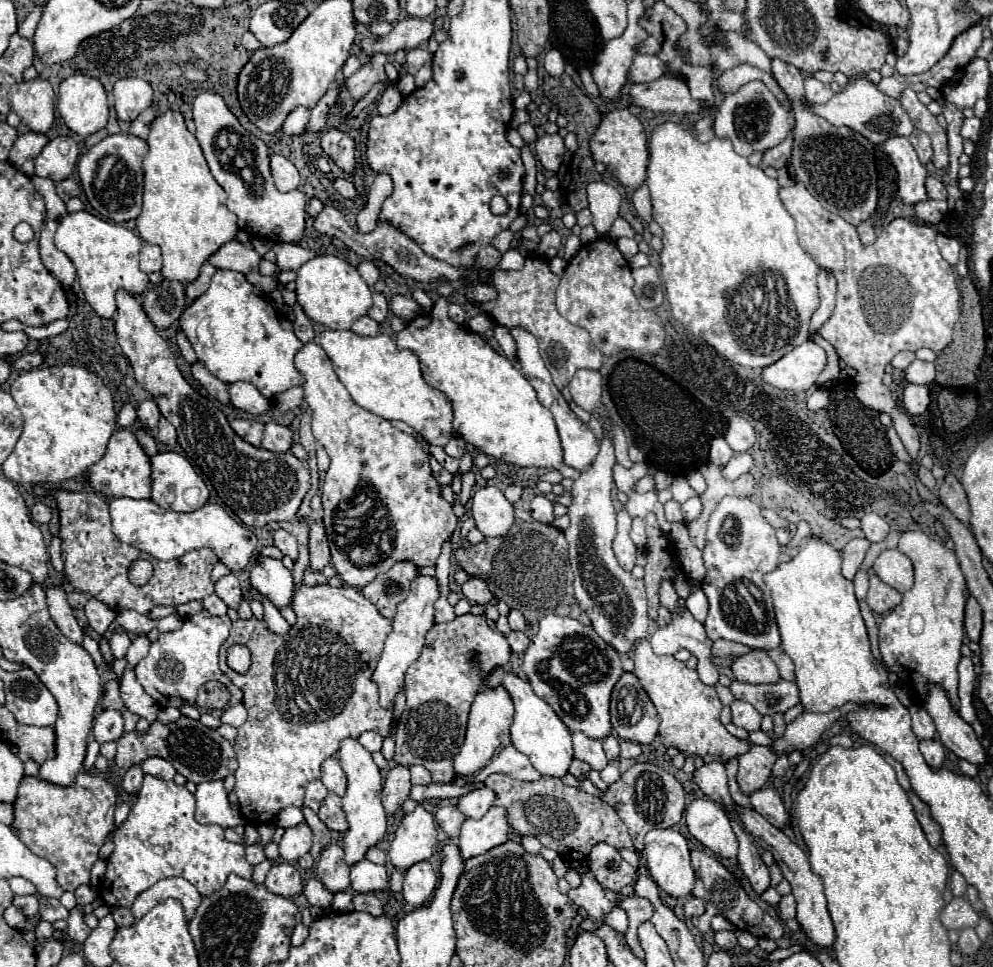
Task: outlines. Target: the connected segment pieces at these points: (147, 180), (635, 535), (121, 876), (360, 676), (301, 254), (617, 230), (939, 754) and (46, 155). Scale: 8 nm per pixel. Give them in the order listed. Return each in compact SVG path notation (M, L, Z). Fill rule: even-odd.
M168 111L152 121L148 155L144 157L144 205L136 229L146 243L162 249L162 275L168 281L192 283L200 267L224 243L236 239L236 215L226 209L226 193L214 181L196 137L186 129L178 111Z
M634 519L632 521L632 529L630 529L630 537L632 537L632 541L636 543L636 547L642 551L644 549L644 545L646 545L646 533L644 533L644 521L642 519Z
M144 775L142 789L128 819L114 833L114 851L106 861L100 897L110 907L132 907L144 889L166 877L184 877L200 895L212 895L222 889L230 873L250 879L252 869L254 867L244 859L242 843L226 841L224 829L218 825L208 827L196 823L194 795L186 787Z
M300 583L294 589L292 609L298 621L286 635L272 633L264 619L236 619L232 623L230 637L220 651L220 669L236 687L242 689L242 703L248 711L248 719L238 729L238 737L234 741L234 751L240 763L234 773L234 793L238 797L244 819L252 825L272 821L284 807L302 807L306 785L314 779L320 779L320 765L338 751L342 739L358 739L364 731L376 731L382 737L394 733L394 709L380 707L378 685L370 681L384 649L384 639L392 629L392 619L382 617L378 609L354 587L308 587ZM234 643L244 643L252 651L252 667L246 675L238 675L226 665L226 647Z
M274 243L272 251L276 253L276 265L286 271L298 271L306 261L318 257L318 255L326 255L326 251L310 251L310 249L302 249L300 245L292 245L292 243Z
M618 217L616 221L614 221L614 225L612 225L612 229L610 229L610 235L616 239L616 237L634 237L636 233L634 233L634 229L632 229L632 225L626 221L626 219L622 219L622 217Z
M928 739L928 741L920 741L920 751L926 759L926 763L930 767L940 767L942 761L944 761L944 747L934 741L934 739Z
M58 136L52 139L34 161L38 177L48 177L52 181L64 181L70 177L79 158L79 146L69 136Z

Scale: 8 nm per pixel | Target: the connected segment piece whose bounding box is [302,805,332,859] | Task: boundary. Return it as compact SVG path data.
M302 807L302 813L304 813L304 819L306 819L306 823L308 823L308 827L312 829L312 835L314 835L314 843L312 843L312 849L310 849L310 855L314 857L314 859L318 859L320 857L320 851L332 841L332 833L330 833L330 829L318 819L318 815L310 809L310 807Z

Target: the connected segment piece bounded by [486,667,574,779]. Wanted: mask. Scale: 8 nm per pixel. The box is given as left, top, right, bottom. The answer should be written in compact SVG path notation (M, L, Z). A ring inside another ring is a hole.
M496 667L488 675L486 685L490 685L490 687L504 685L506 691L510 693L512 701L514 701L516 713L514 713L514 721L512 721L512 727L510 727L512 745L530 759L530 763L534 765L534 769L540 775L562 779L568 773L568 767L574 759L574 747L572 747L572 741L570 741L570 737L572 737L570 729L560 721L560 717L554 713L554 709L532 691L528 681L516 677L514 673L510 673L502 667Z

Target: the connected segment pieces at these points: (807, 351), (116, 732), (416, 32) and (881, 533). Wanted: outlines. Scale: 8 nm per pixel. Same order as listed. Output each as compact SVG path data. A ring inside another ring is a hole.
M806 341L794 351L786 353L774 365L762 371L766 383L778 389L792 389L792 391L808 391L822 369L826 367L826 351L816 345L814 341Z
M106 709L100 717L96 717L96 723L94 723L94 729L92 729L94 737L98 743L104 743L104 741L116 741L122 737L124 733L124 717L120 711L116 709Z
M408 17L404 21L394 23L394 29L382 37L382 39L366 39L360 43L362 51L366 55L374 53L388 53L394 55L398 49L416 49L424 41L428 41L434 35L434 23L428 19L418 19L418 17Z
M866 513L860 521L862 521L862 531L870 543L880 543L890 531L886 519L878 517L876 513Z

